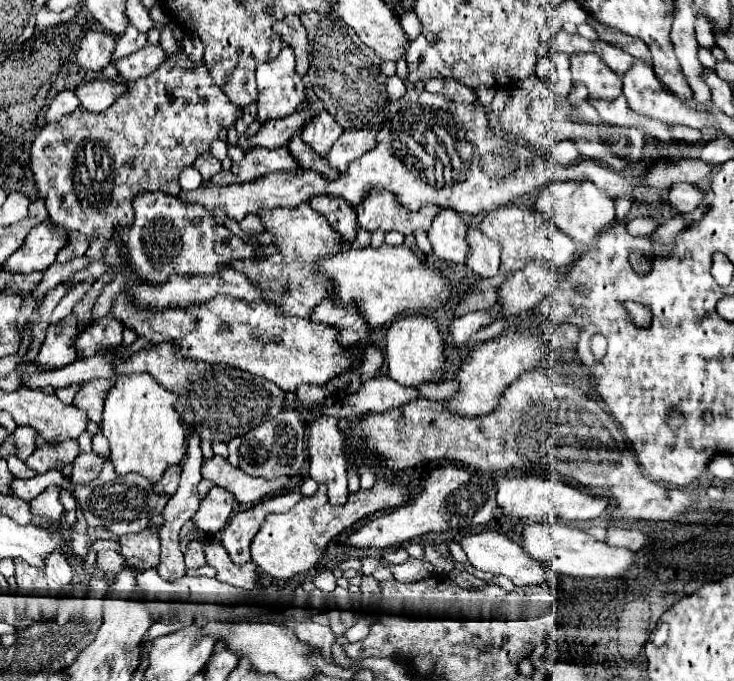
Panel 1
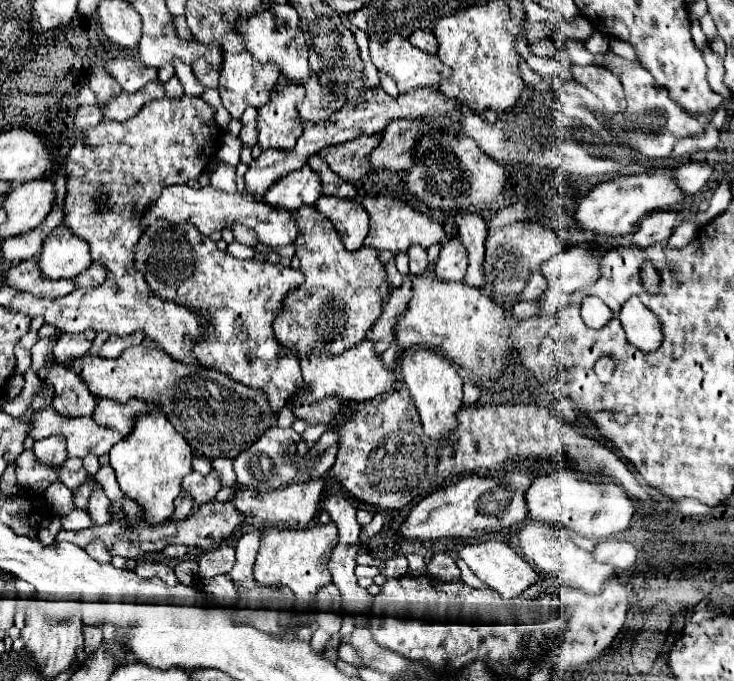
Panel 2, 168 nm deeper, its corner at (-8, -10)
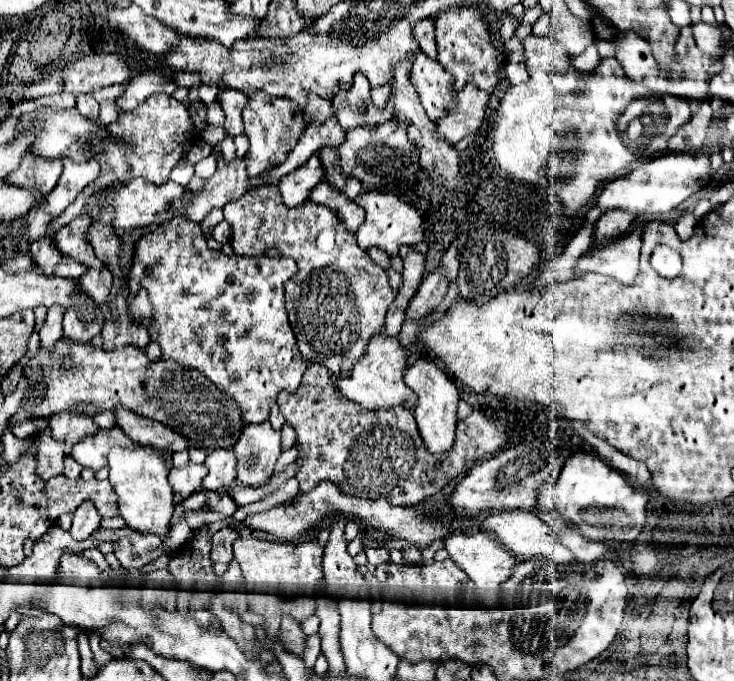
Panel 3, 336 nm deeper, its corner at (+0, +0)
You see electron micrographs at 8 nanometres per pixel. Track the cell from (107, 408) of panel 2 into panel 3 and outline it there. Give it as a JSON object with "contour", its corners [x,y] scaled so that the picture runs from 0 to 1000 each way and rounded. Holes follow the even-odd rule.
{"contour":[[[162,601],[157,609],[159,609],[162,627],[178,642],[181,651],[208,653],[214,659],[230,659],[236,665],[255,659],[252,642],[247,642],[247,636],[230,630],[228,624],[198,615],[176,601]]]}

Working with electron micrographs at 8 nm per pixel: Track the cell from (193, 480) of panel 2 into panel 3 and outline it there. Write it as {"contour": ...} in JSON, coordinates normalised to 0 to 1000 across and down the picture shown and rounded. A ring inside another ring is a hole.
{"contour":[[[293,659],[282,668],[285,698],[277,706],[277,718],[298,721],[312,718],[323,706],[323,671],[317,671],[317,659]]]}

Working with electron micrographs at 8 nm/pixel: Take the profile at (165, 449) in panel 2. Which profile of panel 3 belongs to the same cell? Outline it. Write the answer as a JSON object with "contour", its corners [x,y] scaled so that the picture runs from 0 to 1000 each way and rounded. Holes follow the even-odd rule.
{"contour":[[[187,653],[187,659],[154,656],[149,665],[149,706],[162,730],[162,753],[173,765],[173,771],[189,783],[208,783],[217,791],[230,789],[230,768],[236,759],[236,718],[228,706],[228,686],[222,674],[225,662],[214,662],[208,656]]]}

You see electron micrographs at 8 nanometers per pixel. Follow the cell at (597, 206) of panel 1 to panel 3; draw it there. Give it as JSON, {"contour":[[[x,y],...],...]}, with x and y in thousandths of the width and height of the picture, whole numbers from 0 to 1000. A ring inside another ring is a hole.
{"contour":[[[917,225],[906,231],[887,233],[868,248],[860,251],[857,260],[838,263],[824,272],[824,278],[813,289],[813,304],[819,310],[846,307],[865,316],[887,316],[898,319],[920,307],[936,289],[941,289],[950,278],[969,272],[974,266],[974,251],[966,242],[963,228],[939,228],[939,225]]]}

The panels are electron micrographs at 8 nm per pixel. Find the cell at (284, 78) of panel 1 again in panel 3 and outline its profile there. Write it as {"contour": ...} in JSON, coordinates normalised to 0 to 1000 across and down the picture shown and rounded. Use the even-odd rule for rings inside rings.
{"contour":[[[350,134],[345,137],[345,142],[339,142],[339,151],[331,157],[328,172],[334,184],[334,198],[339,204],[339,219],[334,228],[339,260],[350,260],[366,245],[383,242],[418,186],[410,160],[405,160],[399,148],[391,148],[386,142],[366,142],[361,134]]]}

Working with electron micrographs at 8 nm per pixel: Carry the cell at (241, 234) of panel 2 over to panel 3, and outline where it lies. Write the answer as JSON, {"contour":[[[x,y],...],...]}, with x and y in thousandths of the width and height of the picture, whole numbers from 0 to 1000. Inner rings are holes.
{"contour":[[[358,272],[358,275],[353,275],[353,278],[337,280],[328,292],[312,298],[312,301],[304,307],[304,313],[307,313],[307,325],[315,327],[315,360],[317,360],[317,369],[320,369],[320,372],[364,372],[366,366],[377,366],[377,369],[386,372],[388,377],[399,377],[399,380],[402,380],[402,386],[405,386],[405,401],[402,401],[402,407],[394,410],[391,419],[388,419],[388,445],[391,445],[394,474],[396,474],[399,489],[402,489],[402,495],[405,495],[405,510],[407,510],[410,521],[413,521],[421,533],[443,536],[443,539],[446,539],[451,548],[456,548],[456,551],[459,551],[459,548],[475,548],[475,545],[481,542],[481,536],[495,524],[497,507],[503,504],[503,495],[516,492],[516,489],[522,486],[522,480],[525,480],[525,463],[527,463],[527,454],[530,454],[530,448],[535,445],[535,436],[538,436],[538,430],[533,427],[533,421],[530,421],[530,416],[527,416],[527,401],[525,401],[525,395],[516,392],[516,389],[511,389],[511,386],[497,374],[497,369],[489,366],[489,360],[486,360],[486,354],[484,354],[484,345],[475,342],[475,339],[465,330],[465,325],[459,325],[459,319],[451,313],[451,307],[446,307],[443,301],[424,298],[424,295],[416,295],[413,301],[394,307],[394,304],[388,304],[388,298],[383,295],[383,283],[380,283],[377,272]]]}

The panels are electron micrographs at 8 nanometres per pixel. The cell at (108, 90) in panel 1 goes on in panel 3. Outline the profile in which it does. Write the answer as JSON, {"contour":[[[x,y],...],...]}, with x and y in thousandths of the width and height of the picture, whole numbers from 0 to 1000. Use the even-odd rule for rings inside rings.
{"contour":[[[195,107],[176,119],[176,125],[173,125],[168,142],[159,148],[159,154],[168,163],[181,163],[187,154],[192,154],[208,137],[233,140],[238,131],[241,131],[241,122],[236,116],[214,110],[214,107]]]}

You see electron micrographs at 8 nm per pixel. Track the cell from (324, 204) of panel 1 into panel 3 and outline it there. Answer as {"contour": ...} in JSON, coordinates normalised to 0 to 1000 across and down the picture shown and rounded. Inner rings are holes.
{"contour":[[[437,266],[424,280],[421,292],[426,298],[446,301],[478,342],[484,342],[489,336],[489,330],[497,325],[497,310],[484,295],[478,295],[475,289],[470,289],[470,283],[448,275],[443,266]]]}

